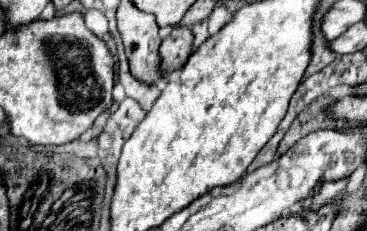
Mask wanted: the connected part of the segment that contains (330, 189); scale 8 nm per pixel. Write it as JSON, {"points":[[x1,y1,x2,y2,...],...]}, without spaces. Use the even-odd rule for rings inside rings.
{"points":[[347,180,325,182,325,184,321,186,319,194,317,194,317,196,313,196,313,198,303,200,303,202,301,202,301,206,303,206,303,208,309,208,309,210,317,210,319,206,323,206,323,204,327,204,327,202,335,200,335,198,337,198,337,194,345,188,345,184,347,184]]}

